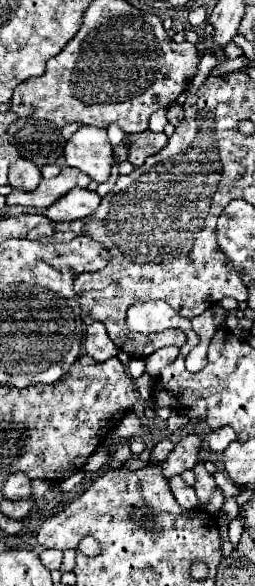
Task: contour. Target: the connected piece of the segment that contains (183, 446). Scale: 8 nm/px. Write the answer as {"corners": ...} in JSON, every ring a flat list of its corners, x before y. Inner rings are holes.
{"corners":[[187,434,183,440,175,444,175,448,169,452,167,460,161,464,163,476,171,478,175,474,181,474,183,470,189,470,197,464,197,454,201,448,201,434]]}

